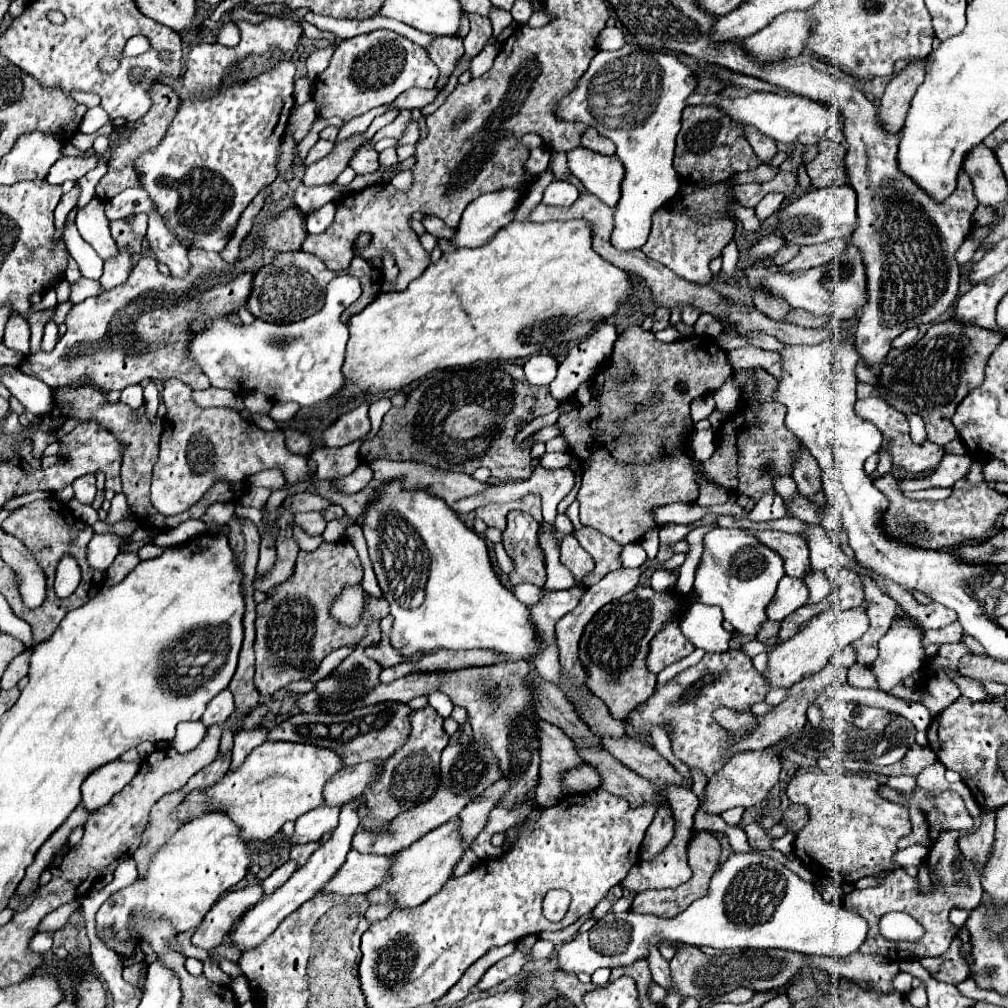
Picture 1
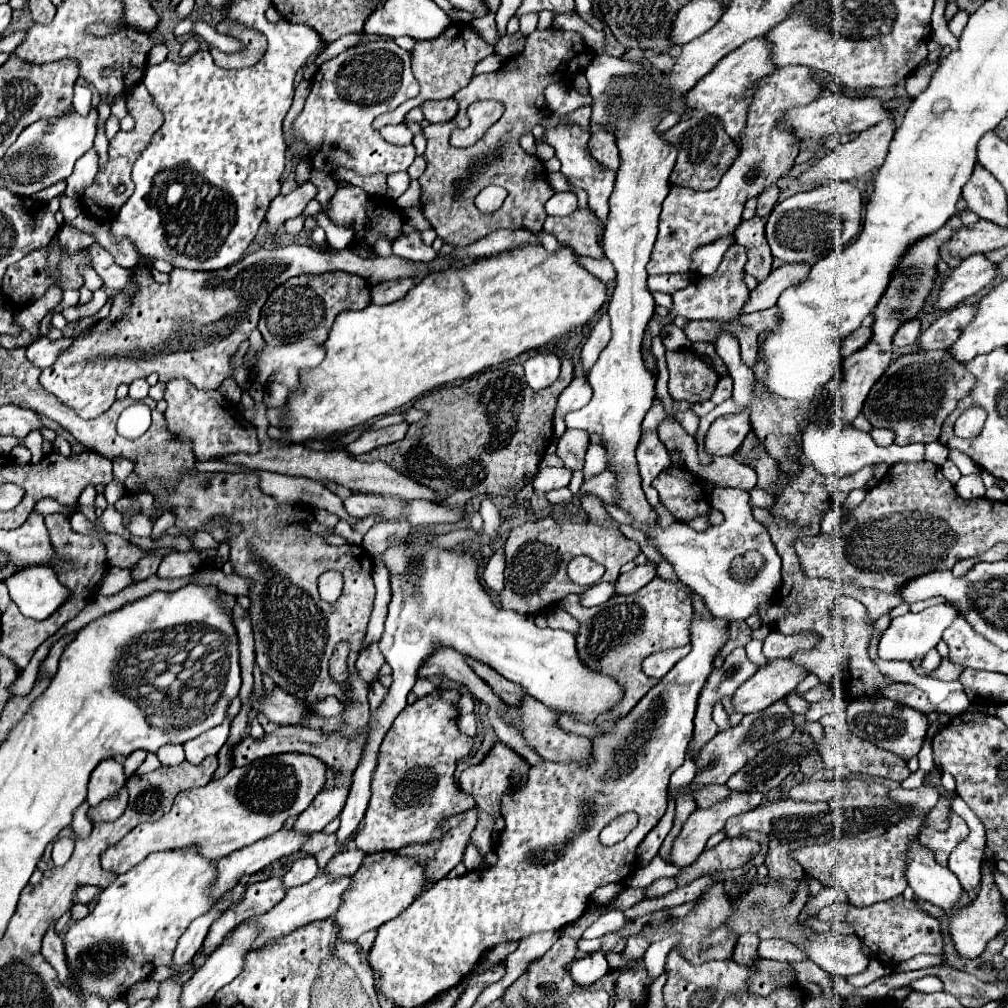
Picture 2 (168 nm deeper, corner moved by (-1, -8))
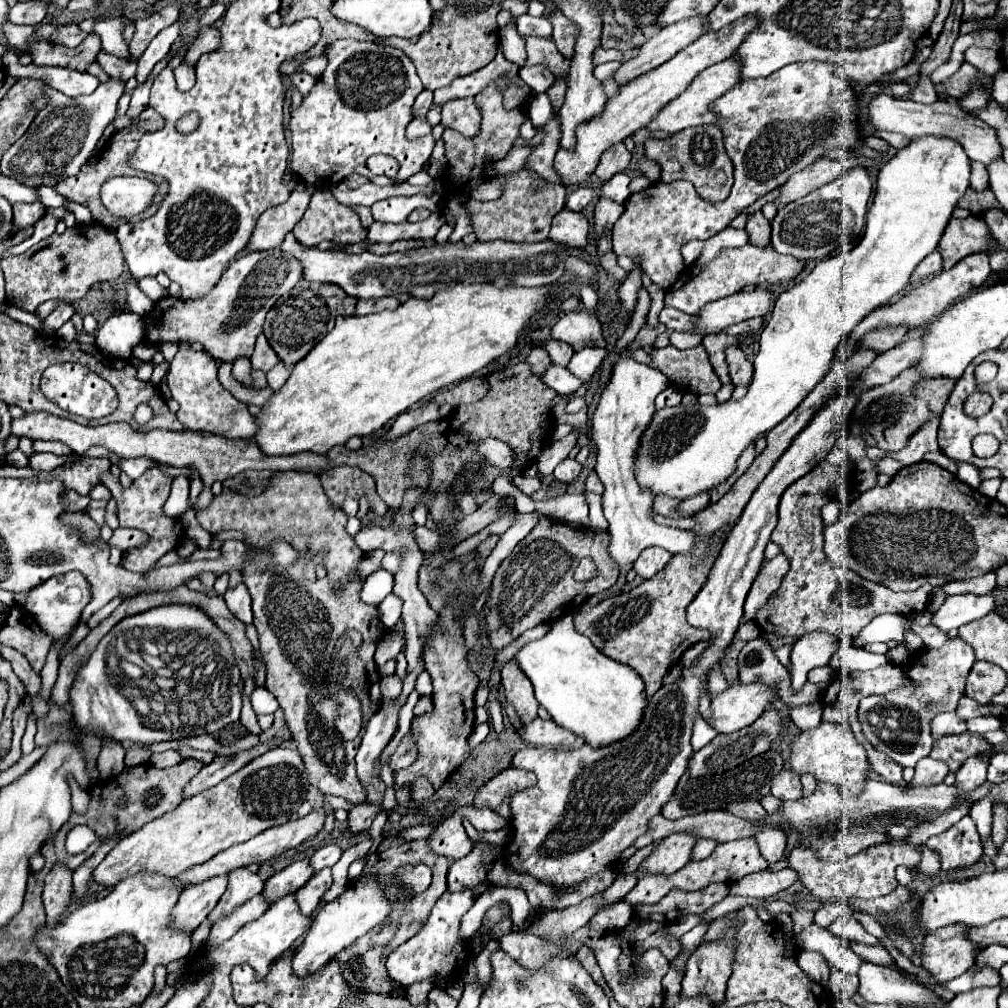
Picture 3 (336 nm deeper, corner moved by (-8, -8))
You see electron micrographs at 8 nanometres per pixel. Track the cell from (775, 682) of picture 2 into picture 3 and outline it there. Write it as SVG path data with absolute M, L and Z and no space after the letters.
M734 684L722 694L712 698L708 724L718 734L738 732L750 726L774 698L774 690L768 686L754 684Z

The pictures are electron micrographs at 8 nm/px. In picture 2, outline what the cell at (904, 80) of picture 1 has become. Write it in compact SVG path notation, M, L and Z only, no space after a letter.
M891 112L891 116L887 116L883 122L867 128L855 140L831 150L825 158L821 158L815 166L811 166L807 172L801 174L801 182L825 184L825 182L833 182L833 180L859 180L859 178L867 176L871 170L879 168L885 162L893 134L895 134L895 114Z

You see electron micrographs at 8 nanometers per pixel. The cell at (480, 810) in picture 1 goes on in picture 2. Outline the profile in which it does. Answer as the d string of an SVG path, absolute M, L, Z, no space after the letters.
M471 808L447 824L447 834L439 838L439 842L427 842L427 846L407 846L399 850L403 856L413 856L419 862L427 866L427 876L429 882L437 882L439 878L447 876L461 860L465 854L465 848L469 844L471 832L475 830L479 818L479 810Z

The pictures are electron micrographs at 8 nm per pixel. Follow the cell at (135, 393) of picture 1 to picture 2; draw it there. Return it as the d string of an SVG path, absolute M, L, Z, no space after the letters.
M135 380L135 382L129 386L129 396L131 396L135 402L143 400L143 398L147 396L147 392L149 392L147 380Z

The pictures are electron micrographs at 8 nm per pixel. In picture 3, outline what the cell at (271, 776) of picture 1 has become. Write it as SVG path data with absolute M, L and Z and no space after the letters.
M294 746L272 748L214 788L180 802L176 810L166 812L122 838L120 844L94 868L92 882L96 886L112 888L126 876L138 872L162 874L168 878L178 876L182 870L202 864L214 854L246 842L266 828L288 822L292 808L306 800L306 790L308 782L298 750L294 750Z

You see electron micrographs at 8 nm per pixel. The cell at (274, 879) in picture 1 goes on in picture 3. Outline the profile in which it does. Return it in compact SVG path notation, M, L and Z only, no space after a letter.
M326 844L324 848L316 850L316 854L310 858L310 864L312 864L314 870L318 872L318 870L322 870L322 868L326 868L326 866L334 866L334 864L340 860L342 852L344 852L344 850L342 850L340 846L336 846L336 844Z

